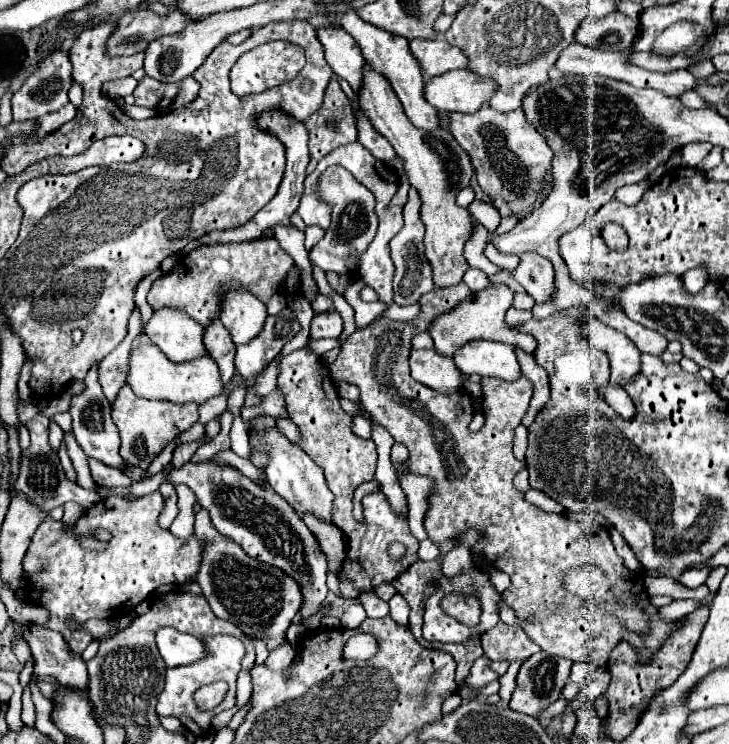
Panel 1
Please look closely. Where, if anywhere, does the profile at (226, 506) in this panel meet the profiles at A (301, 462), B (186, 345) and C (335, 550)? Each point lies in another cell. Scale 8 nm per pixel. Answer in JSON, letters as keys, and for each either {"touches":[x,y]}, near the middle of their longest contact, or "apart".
{"A":{"touches":[285,501]},"B":"apart","C":{"touches":[316,540]}}

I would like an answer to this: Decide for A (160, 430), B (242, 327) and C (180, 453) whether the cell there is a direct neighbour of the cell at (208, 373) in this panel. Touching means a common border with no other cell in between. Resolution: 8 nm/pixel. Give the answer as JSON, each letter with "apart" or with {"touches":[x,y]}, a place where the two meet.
{"A":{"touches":[158,399]},"B":"apart","C":"apart"}

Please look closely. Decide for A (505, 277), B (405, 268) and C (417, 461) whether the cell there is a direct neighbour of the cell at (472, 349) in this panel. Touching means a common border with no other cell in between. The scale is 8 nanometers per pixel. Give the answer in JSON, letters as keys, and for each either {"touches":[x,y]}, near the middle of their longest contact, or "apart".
{"A":"apart","B":"apart","C":{"touches":[503,379]}}

